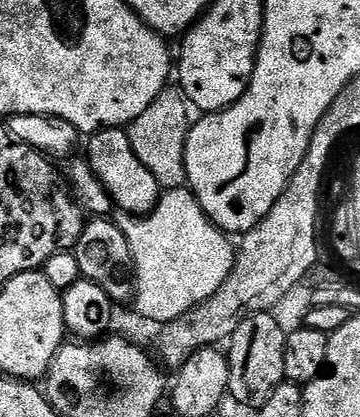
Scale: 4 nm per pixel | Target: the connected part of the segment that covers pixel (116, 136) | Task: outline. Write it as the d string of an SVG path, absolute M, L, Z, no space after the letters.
M105 128L93 133L87 140L86 159L92 172L104 184L113 205L120 211L132 215L147 215L156 207L162 194L161 187L150 170L135 156L130 146L127 131L121 128Z

